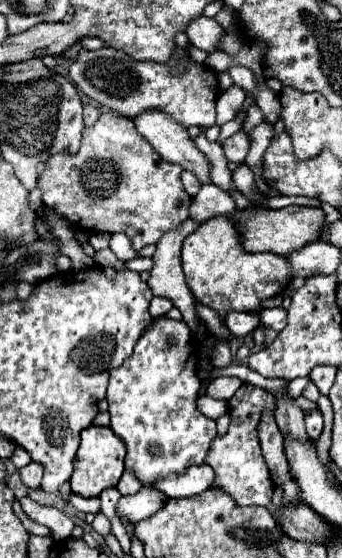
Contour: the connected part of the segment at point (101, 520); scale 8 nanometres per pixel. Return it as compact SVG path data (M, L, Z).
M98 513L98 515L96 515L96 519L94 519L92 527L94 527L94 531L96 531L96 533L100 533L102 537L106 537L106 535L110 535L110 533L112 533L110 519L108 519L106 515L102 515L102 513Z

